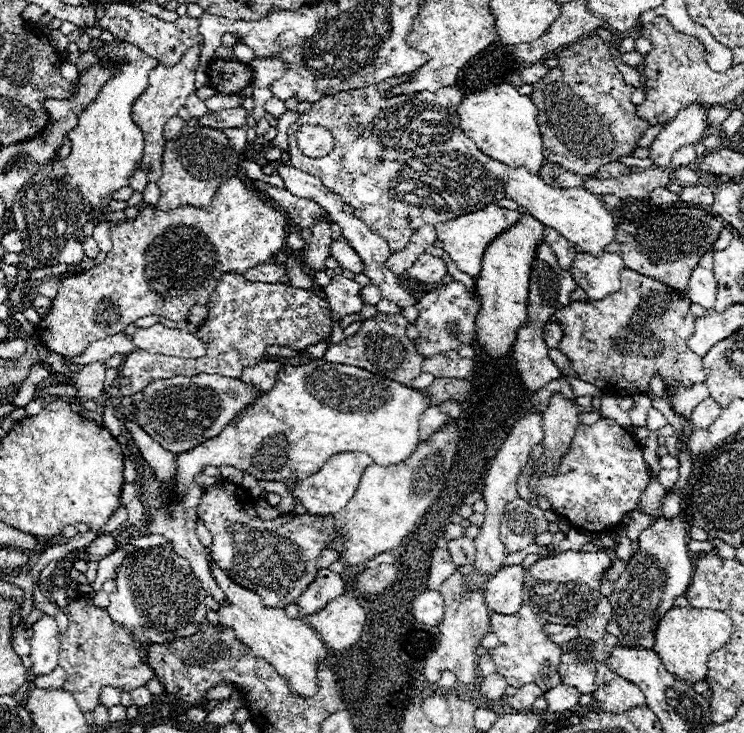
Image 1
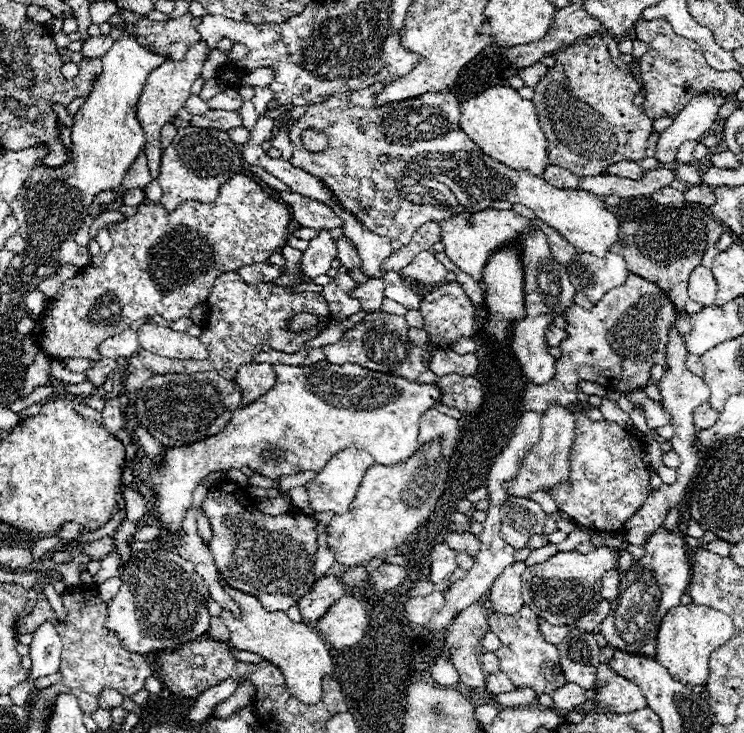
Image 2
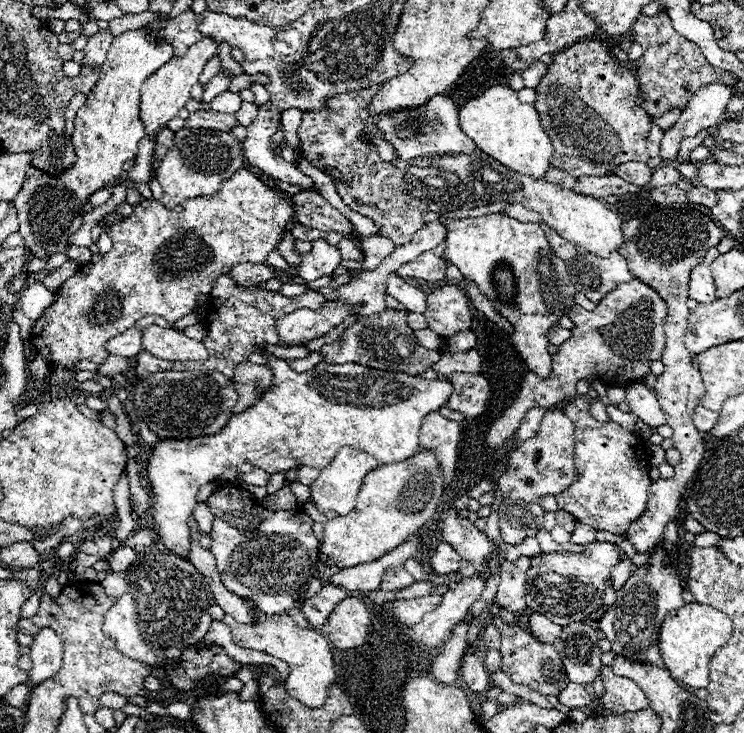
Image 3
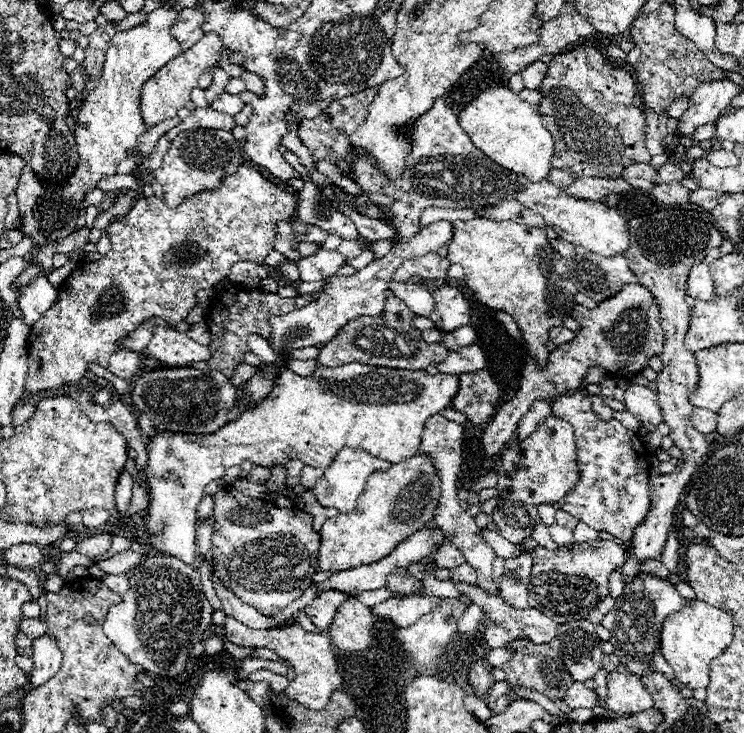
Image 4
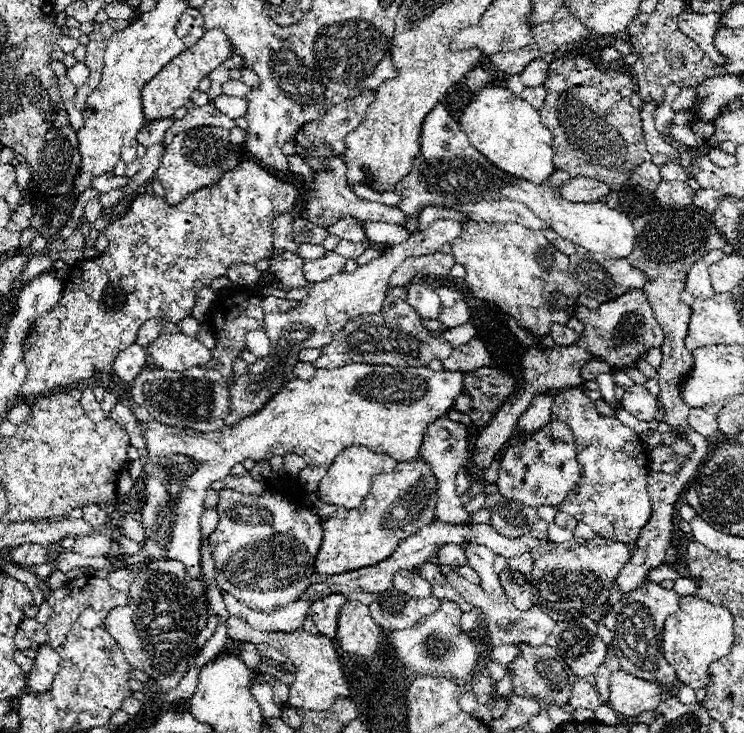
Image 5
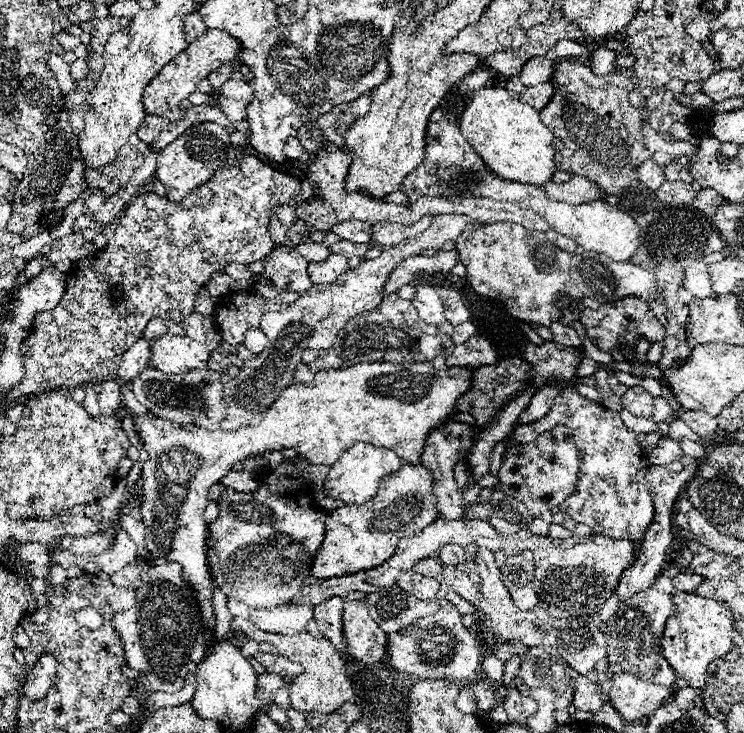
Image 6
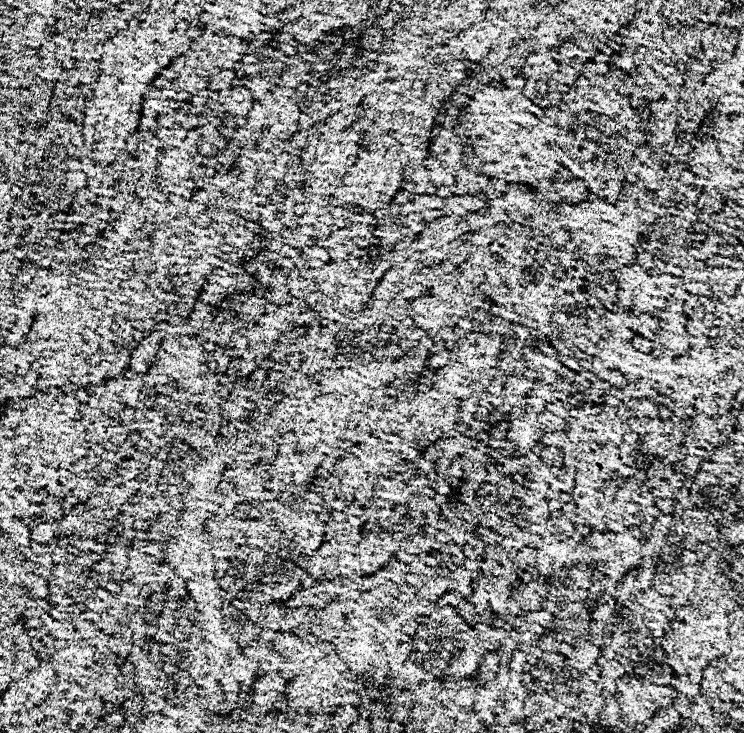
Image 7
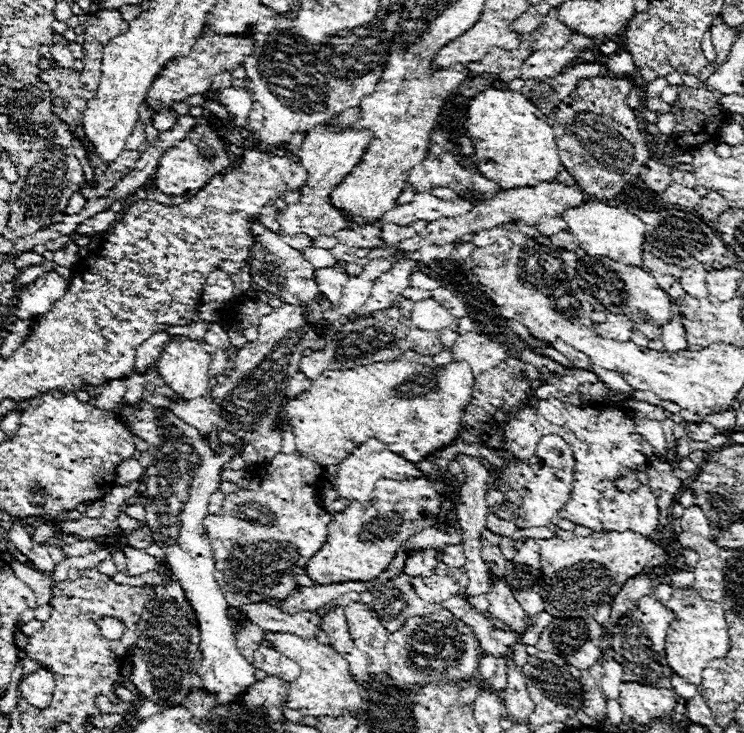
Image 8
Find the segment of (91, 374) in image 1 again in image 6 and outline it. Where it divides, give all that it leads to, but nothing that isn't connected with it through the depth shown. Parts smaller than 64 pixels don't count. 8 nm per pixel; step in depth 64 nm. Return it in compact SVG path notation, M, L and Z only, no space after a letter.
M138 338L138 342L134 342L124 358L120 360L120 366L118 366L118 376L126 382L134 380L140 372L144 372L150 364L150 342L146 342L144 338Z

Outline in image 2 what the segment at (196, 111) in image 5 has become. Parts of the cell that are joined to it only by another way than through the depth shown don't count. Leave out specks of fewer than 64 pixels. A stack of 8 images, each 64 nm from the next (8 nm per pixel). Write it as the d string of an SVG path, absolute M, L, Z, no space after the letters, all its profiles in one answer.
M208 110L206 114L192 116L190 124L198 126L198 128L224 130L224 132L242 126L242 122L238 118L238 112L226 112L226 110Z

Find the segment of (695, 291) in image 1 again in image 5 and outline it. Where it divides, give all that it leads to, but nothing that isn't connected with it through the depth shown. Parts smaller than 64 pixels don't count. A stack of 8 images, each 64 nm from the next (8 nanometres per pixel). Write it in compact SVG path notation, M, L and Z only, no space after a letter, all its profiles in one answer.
M702 260L694 262L690 266L690 270L686 274L686 292L690 292L694 298L702 298L702 300L708 300L710 296L714 296L708 266Z

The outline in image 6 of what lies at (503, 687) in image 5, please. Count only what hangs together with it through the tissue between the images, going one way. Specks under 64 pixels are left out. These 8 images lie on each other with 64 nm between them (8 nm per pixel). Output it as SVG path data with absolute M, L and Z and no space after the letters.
M514 656L514 658L510 660L510 668L504 668L504 676L502 676L502 684L504 684L504 686L510 686L510 684L514 682L516 674L518 674L518 656Z

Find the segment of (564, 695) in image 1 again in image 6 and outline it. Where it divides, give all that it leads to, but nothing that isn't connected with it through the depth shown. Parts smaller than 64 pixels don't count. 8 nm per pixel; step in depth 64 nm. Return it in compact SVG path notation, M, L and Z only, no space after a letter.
M578 676L572 706L574 706L576 710L596 712L602 704L604 704L604 698L602 698L602 694L598 692L596 684L594 684L594 682L590 682L586 676Z

